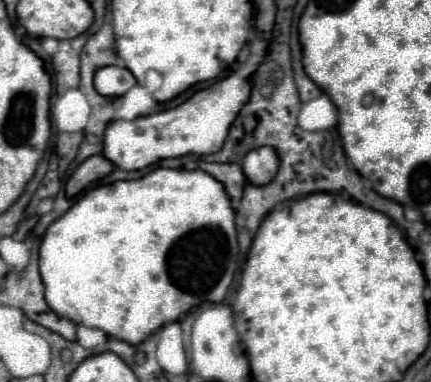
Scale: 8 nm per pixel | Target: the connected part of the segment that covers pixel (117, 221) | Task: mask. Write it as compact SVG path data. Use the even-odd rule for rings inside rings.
M156 168L142 178L104 184L104 186L92 188L86 194L82 194L64 216L60 216L58 220L54 220L48 226L48 230L40 242L40 264L38 266L40 266L40 276L42 276L42 282L46 288L44 298L58 316L68 318L76 324L84 324L88 328L104 330L108 336L136 346L136 344L144 342L150 334L154 334L158 328L176 322L182 314L190 312L192 308L196 308L204 302L214 302L214 304L222 302L228 292L228 286L234 278L234 272L236 272L236 258L238 258L238 240L236 240L236 228L234 228L234 210L230 206L228 194L224 194L224 186L220 186L220 182L216 182L210 174L206 174L202 170Z

